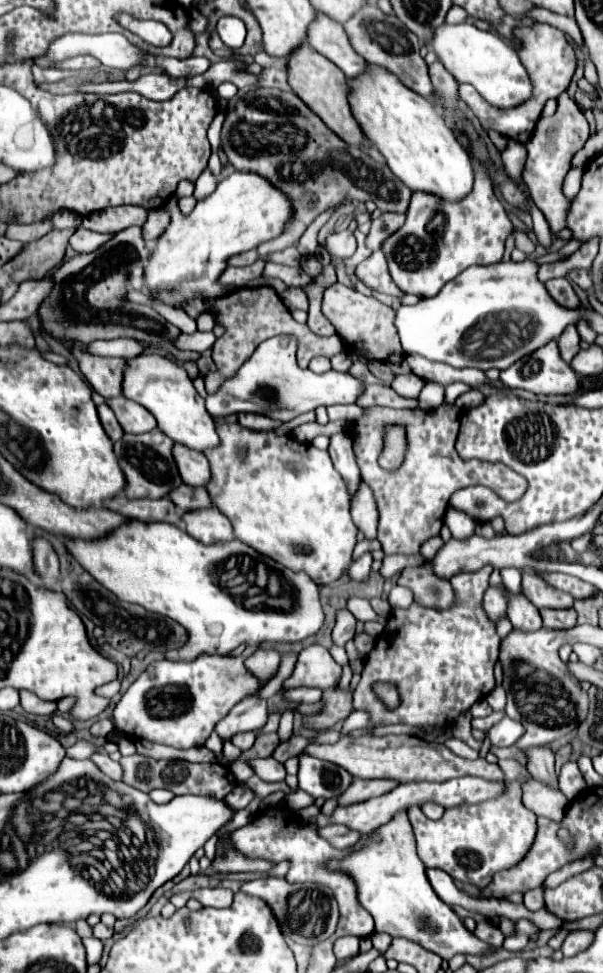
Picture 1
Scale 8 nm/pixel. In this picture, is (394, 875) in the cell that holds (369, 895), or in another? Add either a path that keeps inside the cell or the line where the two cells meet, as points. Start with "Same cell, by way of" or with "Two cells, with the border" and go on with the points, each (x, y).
Same cell, by way of (381, 885)

